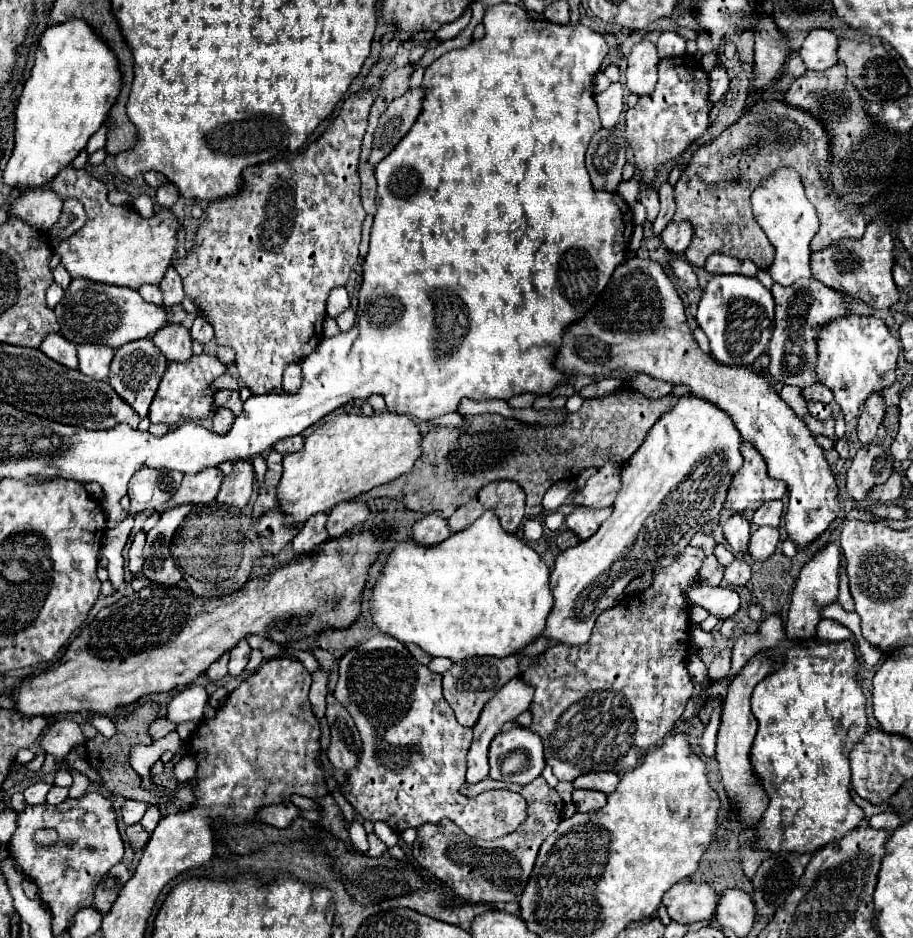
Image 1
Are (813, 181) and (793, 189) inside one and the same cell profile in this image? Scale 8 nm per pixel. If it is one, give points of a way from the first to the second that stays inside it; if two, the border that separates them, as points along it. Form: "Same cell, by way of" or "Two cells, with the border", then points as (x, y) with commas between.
Two cells, with the border (769, 177), (777, 170), (782, 170), (783, 168), (795, 169), (799, 173), (804, 189), (806, 189), (807, 198), (816, 210)

